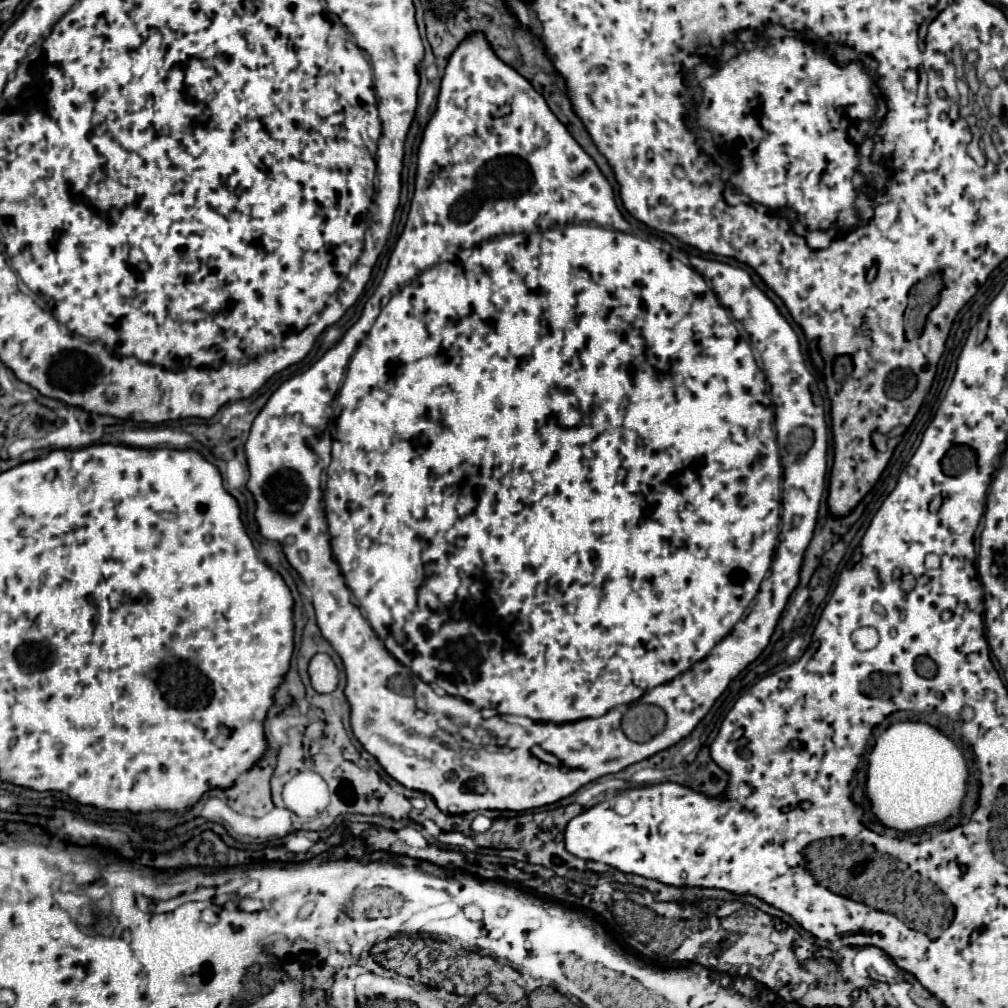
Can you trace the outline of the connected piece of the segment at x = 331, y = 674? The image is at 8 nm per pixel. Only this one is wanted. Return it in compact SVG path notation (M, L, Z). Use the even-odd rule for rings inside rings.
M316 653L310 659L308 675L310 675L312 687L318 693L330 693L338 685L338 669L336 669L334 661L326 653Z

